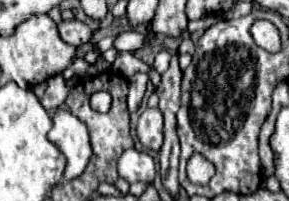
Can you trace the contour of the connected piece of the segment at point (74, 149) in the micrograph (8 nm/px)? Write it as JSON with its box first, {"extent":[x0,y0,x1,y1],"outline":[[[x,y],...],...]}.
{"extent":[48,109,92,179],"outline":[[[58,109],[54,115],[54,127],[48,133],[48,139],[66,155],[68,165],[64,171],[64,179],[74,179],[82,175],[86,169],[92,147],[90,147],[90,135],[86,123],[82,123],[76,115],[72,115],[68,109]]]}

